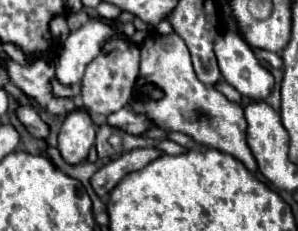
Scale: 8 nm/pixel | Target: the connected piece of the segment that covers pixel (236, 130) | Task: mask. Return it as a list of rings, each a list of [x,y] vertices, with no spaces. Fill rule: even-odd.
[[[152,33],[144,39],[144,43],[140,45],[140,51],[142,51],[140,77],[136,81],[136,87],[146,81],[156,83],[158,87],[164,89],[166,95],[164,95],[164,99],[156,101],[156,103],[144,103],[140,99],[134,99],[132,101],[134,111],[146,113],[148,119],[152,119],[162,129],[182,131],[200,145],[230,153],[232,157],[240,159],[250,171],[254,171],[256,161],[246,145],[246,119],[244,119],[242,107],[238,103],[228,101],[214,87],[200,83],[200,79],[194,73],[192,57],[190,57],[190,51],[188,51],[184,39],[180,39],[180,35],[176,35],[176,33],[170,33],[170,35]]]

